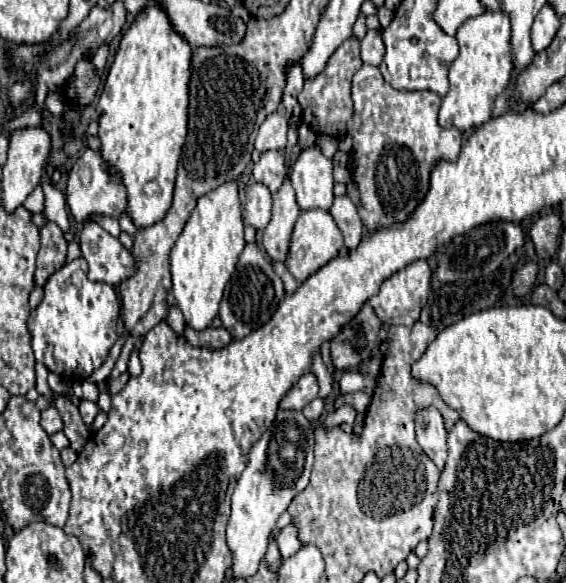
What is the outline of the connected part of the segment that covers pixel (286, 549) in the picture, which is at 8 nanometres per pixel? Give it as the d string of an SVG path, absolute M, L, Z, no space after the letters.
M294 524L286 526L284 530L280 530L280 534L276 536L276 542L278 542L278 550L282 554L282 558L290 558L292 554L296 554L300 550L302 544L298 544L298 536L294 532Z

